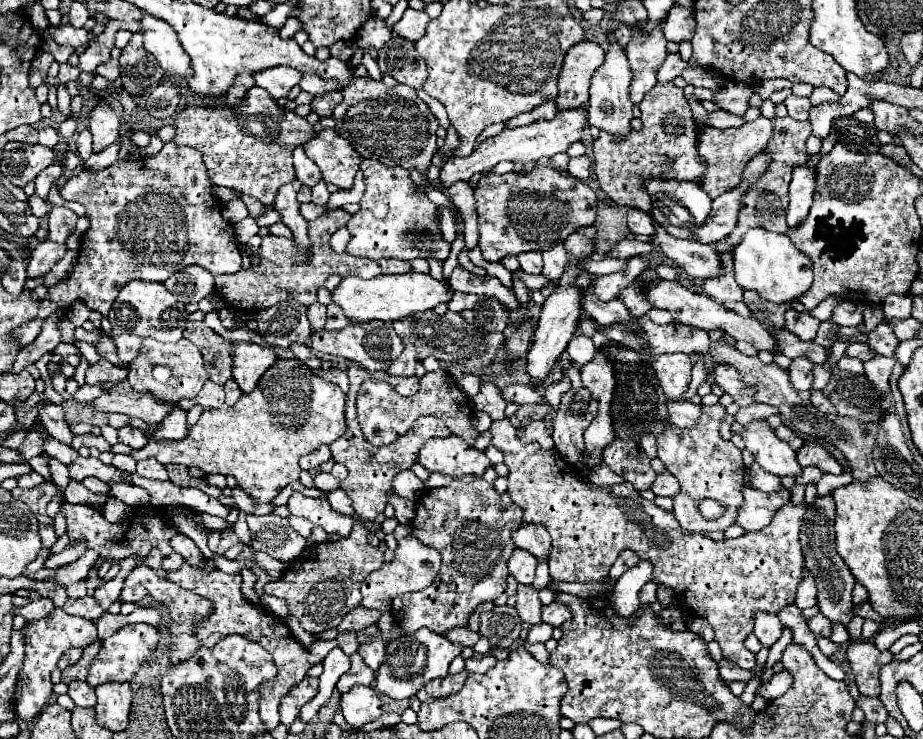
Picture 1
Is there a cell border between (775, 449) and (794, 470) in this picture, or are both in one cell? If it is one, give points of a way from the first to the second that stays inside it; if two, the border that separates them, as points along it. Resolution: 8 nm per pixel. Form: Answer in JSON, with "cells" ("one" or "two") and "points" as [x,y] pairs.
{"cells":"one","points":[[788,469]]}

